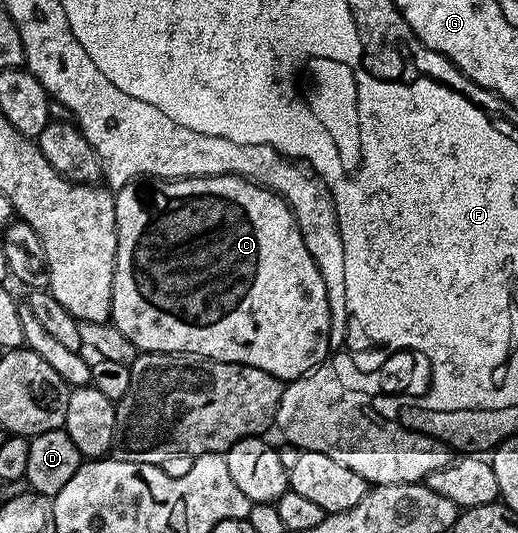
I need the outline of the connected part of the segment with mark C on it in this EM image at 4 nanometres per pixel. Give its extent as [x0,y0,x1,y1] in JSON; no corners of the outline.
[110,174,332,380]

